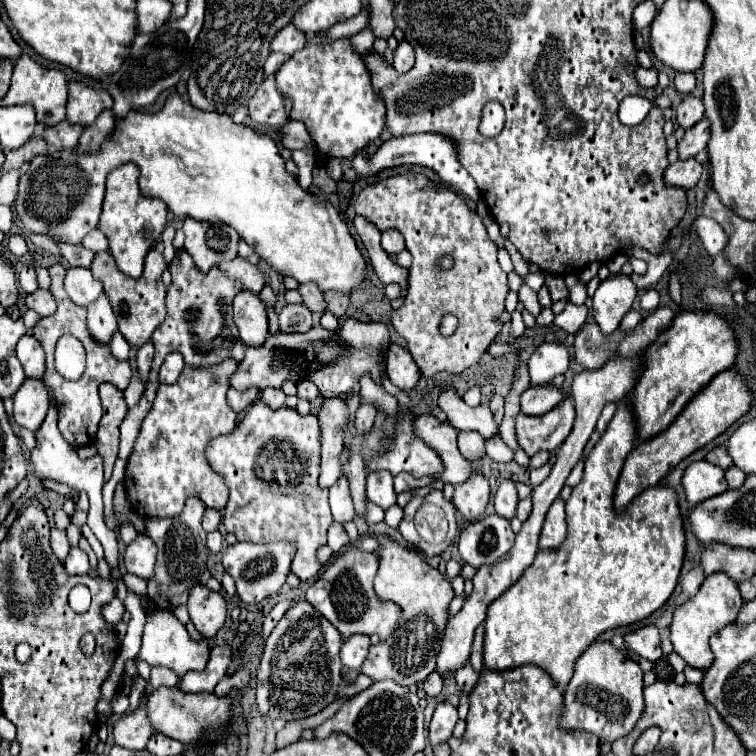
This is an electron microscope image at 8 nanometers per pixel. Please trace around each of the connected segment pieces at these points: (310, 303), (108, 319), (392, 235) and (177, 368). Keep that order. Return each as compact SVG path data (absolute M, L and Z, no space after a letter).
M305 282L299 286L299 292L305 300L305 306L311 310L311 312L325 312L327 310L327 302L323 298L323 292L319 290L317 284L311 284L311 282Z
M105 294L87 306L87 330L95 340L111 340L111 336L117 332L117 320Z
M385 230L383 232L383 250L387 254L399 254L405 250L405 240L397 230Z
M169 354L165 358L161 370L159 370L159 382L161 384L173 384L179 378L183 366L185 364L183 364L183 356L181 354Z

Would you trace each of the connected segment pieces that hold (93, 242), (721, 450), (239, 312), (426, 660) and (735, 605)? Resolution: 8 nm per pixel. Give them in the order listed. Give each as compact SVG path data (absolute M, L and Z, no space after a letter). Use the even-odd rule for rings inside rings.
M93 228L81 242L85 248L93 250L93 252L107 252L109 246L107 246L107 238L105 234L99 230L99 228Z
M717 446L717 448L713 448L713 450L705 456L705 460L711 462L711 464L721 466L723 470L727 470L727 468L733 466L733 464L731 464L731 456L727 454L727 448L725 448L725 446Z
M239 292L233 302L235 312L235 324L239 328L241 340L247 346L259 346L269 334L267 326L267 312L261 298L253 292Z
M385 534L373 536L379 540L379 570L373 584L375 594L383 602L397 604L401 608L401 618L395 626L395 632L387 640L371 646L361 670L371 680L389 678L399 686L421 684L431 672L437 670L435 658L439 654L441 640L431 640L431 622L435 626L433 638L441 638L449 620L449 602L453 600L453 588L451 582L439 570L431 568L417 552L407 550ZM421 614L427 614L431 620L421 620Z
M715 572L705 578L705 582L701 584L699 592L693 598L689 598L683 606L675 610L671 622L671 642L675 652L687 662L687 666L705 670L709 664L713 664L715 656L709 648L709 636L719 632L729 622L733 622L741 606L743 600L739 594L739 586L725 572Z

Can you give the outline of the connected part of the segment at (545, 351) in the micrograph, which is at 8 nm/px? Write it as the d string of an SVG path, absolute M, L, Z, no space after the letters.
M555 340L555 342L543 342L537 346L533 356L529 358L529 374L531 374L531 384L543 386L551 384L551 380L557 374L565 374L569 368L571 356L569 348Z

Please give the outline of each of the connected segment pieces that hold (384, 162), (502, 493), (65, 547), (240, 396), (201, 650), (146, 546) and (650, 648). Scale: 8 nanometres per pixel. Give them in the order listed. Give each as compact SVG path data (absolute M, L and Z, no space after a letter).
M413 134L413 136L399 136L399 138L391 138L387 142L383 142L377 152L373 154L373 158L365 158L361 154L357 154L353 158L353 170L357 174L357 178L367 178L367 176L375 176L381 170L387 168L395 168L395 166L403 166L403 164L417 164L417 166L425 166L431 168L433 172L437 172L437 176L449 184L451 188L455 188L459 194L467 196L469 200L477 200L479 198L479 188L475 184L475 180L469 176L469 172L459 164L457 160L457 150L455 146L439 136L439 134Z
M503 480L497 494L495 494L495 510L499 516L511 520L515 516L515 510L517 510L517 490L515 490L515 484L511 480Z
M57 526L51 528L51 548L53 548L53 552L55 552L55 556L59 560L65 560L67 558L71 546L69 546L69 540L67 540L65 530L59 530Z
M229 388L229 392L227 392L227 402L235 412L241 412L241 410L249 408L257 398L259 398L259 388L249 388L245 392Z
M153 610L147 614L147 622L143 628L143 646L137 654L137 660L147 662L149 666L165 666L173 670L179 678L183 678L189 670L203 670L209 660L209 644L207 640L191 640L185 624L181 624L171 612Z
M137 536L137 540L126 547L123 558L125 570L129 574L149 580L151 576L155 576L155 570L153 570L155 568L155 554L157 554L157 548L151 542L151 538Z
M655 624L637 628L629 634L625 634L625 644L631 652L635 652L637 656L643 656L651 662L657 662L663 656L661 644L659 644L659 630Z

